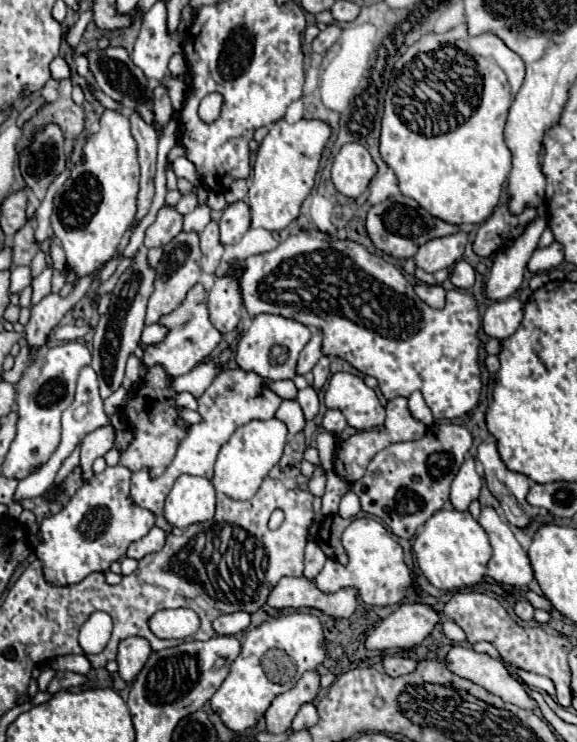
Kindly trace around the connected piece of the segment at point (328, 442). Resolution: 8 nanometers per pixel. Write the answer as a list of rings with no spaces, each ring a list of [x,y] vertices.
[[[321,432],[317,436],[317,450],[319,450],[321,466],[325,470],[333,470],[333,462],[335,462],[335,440],[333,440],[333,434]]]

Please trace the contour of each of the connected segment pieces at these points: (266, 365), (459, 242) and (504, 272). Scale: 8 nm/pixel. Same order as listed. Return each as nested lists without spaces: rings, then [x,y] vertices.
[[[259,314],[253,318],[251,328],[241,336],[237,344],[237,364],[245,372],[255,372],[267,380],[285,380],[295,378],[295,366],[299,352],[311,338],[311,330],[291,318]]]
[[[457,230],[457,234],[449,234],[443,238],[433,238],[425,242],[415,254],[415,262],[425,272],[437,272],[441,268],[451,268],[465,250],[467,232]]]
[[[535,218],[525,228],[525,232],[513,242],[513,246],[509,246],[507,250],[501,250],[495,256],[493,266],[489,270],[489,278],[485,282],[485,294],[489,300],[505,300],[519,290],[523,282],[525,266],[533,250],[537,248],[537,242],[545,226],[547,222],[543,218]]]

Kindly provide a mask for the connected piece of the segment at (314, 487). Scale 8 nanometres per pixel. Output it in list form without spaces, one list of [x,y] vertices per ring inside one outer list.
[[[315,468],[313,478],[309,478],[309,492],[313,496],[323,496],[323,492],[325,492],[325,472],[323,472],[323,468]]]

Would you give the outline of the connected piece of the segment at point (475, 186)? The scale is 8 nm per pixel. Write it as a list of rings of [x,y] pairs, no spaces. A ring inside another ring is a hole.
[[[453,28],[445,34],[421,36],[413,46],[409,46],[407,52],[397,60],[395,80],[391,82],[391,86],[387,88],[387,94],[385,94],[385,114],[383,114],[383,128],[381,128],[379,139],[381,158],[395,170],[401,194],[417,200],[417,204],[423,210],[427,210],[435,218],[445,220],[449,224],[463,226],[463,224],[481,224],[481,222],[485,222],[489,218],[489,214],[493,212],[493,208],[499,204],[503,184],[507,182],[507,176],[509,176],[509,170],[511,170],[511,150],[507,148],[507,142],[505,142],[505,122],[507,122],[509,106],[512,105],[515,94],[519,92],[519,88],[523,84],[523,78],[525,78],[525,65],[524,62],[521,62],[521,56],[513,54],[513,50],[509,50],[509,46],[505,46],[505,42],[501,42],[501,38],[497,38],[495,34],[481,34],[477,38],[469,38],[463,32],[463,28],[461,30]]]

